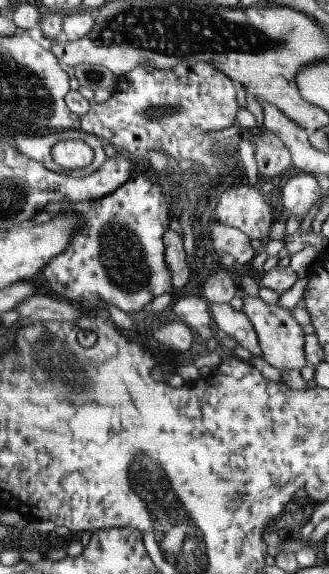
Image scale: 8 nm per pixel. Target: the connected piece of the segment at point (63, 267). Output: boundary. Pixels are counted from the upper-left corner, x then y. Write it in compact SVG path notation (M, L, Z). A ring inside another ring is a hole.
M145 178L127 179L119 192L98 199L48 204L35 215L33 224L47 224L55 216L77 210L83 225L74 242L43 267L49 286L61 297L85 303L107 301L125 312L139 312L153 298L173 291L171 271L165 262L165 234L175 218L175 206L165 188Z

